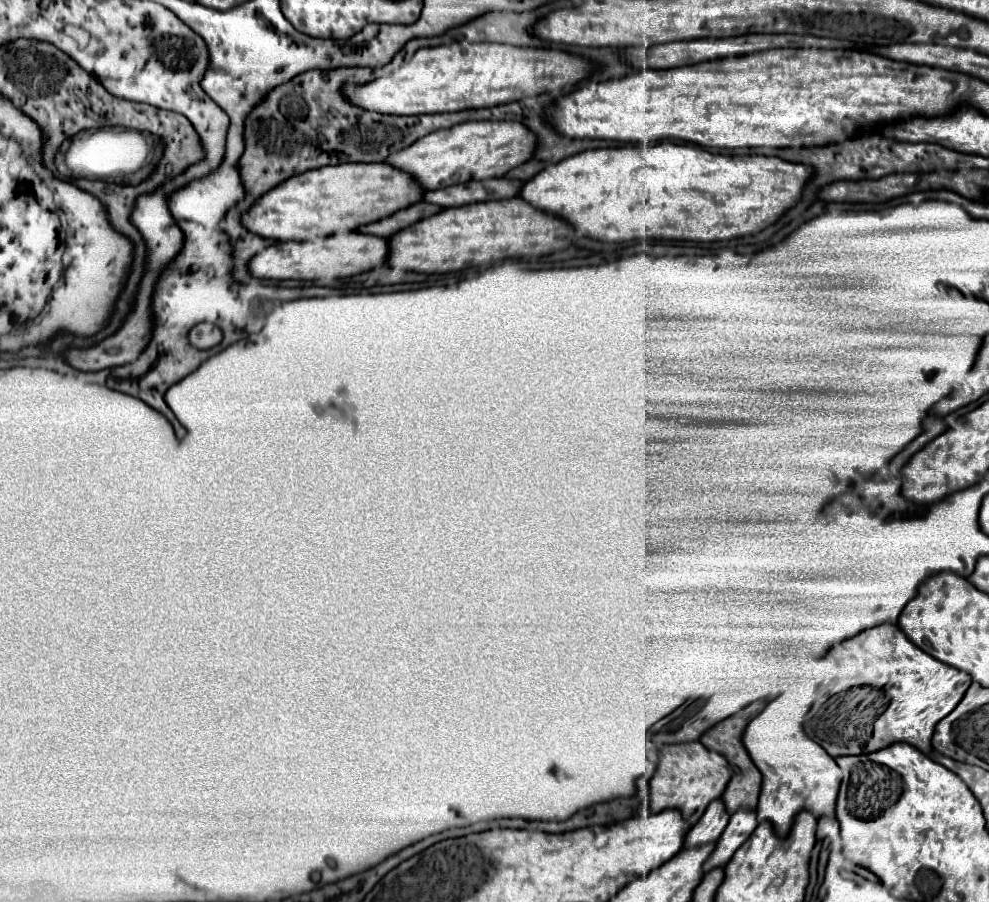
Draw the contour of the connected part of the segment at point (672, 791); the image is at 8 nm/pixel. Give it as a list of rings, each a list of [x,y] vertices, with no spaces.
[[[701,741],[691,743],[679,743],[679,745],[663,745],[659,751],[659,765],[651,779],[651,811],[659,813],[669,807],[675,807],[683,811],[683,817],[689,821],[689,825],[695,825],[707,805],[721,797],[727,783],[731,779],[731,767],[727,759],[707,749]]]

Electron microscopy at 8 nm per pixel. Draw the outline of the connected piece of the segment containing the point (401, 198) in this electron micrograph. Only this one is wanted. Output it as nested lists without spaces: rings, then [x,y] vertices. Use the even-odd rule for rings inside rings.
[[[343,163],[335,167],[321,167],[315,171],[307,171],[303,175],[295,175],[293,179],[287,179],[273,191],[265,193],[249,213],[243,215],[243,225],[269,239],[279,241],[309,241],[315,237],[329,237],[339,231],[355,231],[361,225],[369,225],[377,219],[385,219],[411,203],[423,201],[423,187],[405,171],[387,165],[387,163]]]

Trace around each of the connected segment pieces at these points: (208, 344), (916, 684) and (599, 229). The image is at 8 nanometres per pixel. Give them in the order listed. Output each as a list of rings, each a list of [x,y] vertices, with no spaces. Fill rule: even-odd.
[[[199,323],[189,333],[189,343],[193,343],[193,347],[197,349],[211,349],[219,345],[221,339],[223,339],[223,333],[213,323]]]
[[[893,623],[865,629],[859,635],[837,643],[825,657],[819,659],[819,663],[825,663],[825,681],[817,691],[817,701],[805,715],[803,729],[831,757],[873,753],[897,741],[905,741],[919,751],[929,753],[935,725],[957,707],[971,685],[969,673],[939,663],[917,645],[913,645]]]
[[[657,143],[629,145],[613,149],[593,149],[549,165],[535,175],[521,197],[533,207],[555,213],[573,223],[585,237],[599,241],[631,239],[689,239],[689,241],[729,241],[735,237],[755,235],[781,219],[803,197],[813,167],[791,163],[765,155],[713,155],[701,147]]]

